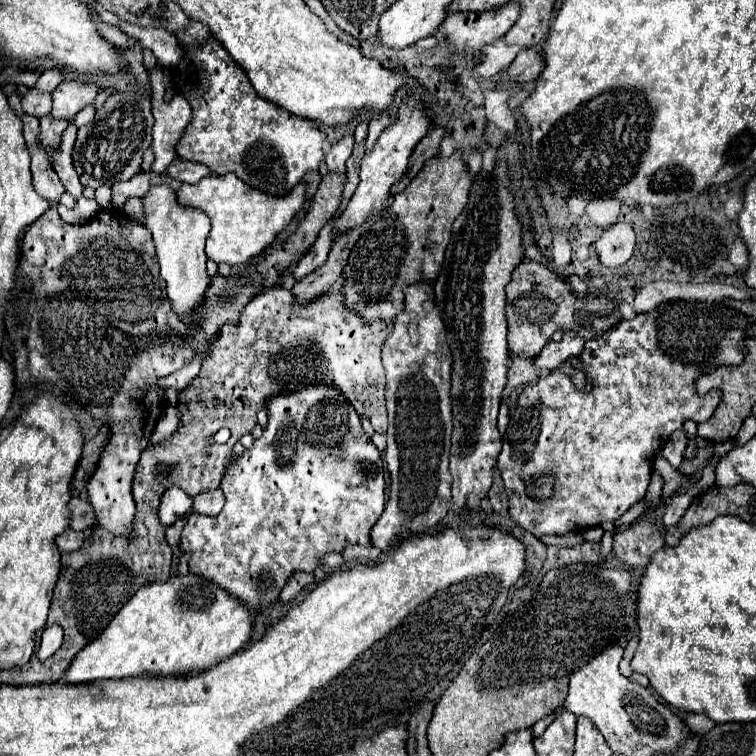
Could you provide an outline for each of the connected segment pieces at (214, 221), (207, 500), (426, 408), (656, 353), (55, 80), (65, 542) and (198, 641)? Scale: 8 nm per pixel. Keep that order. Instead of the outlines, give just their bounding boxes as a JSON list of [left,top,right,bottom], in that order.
[[177,175,305,265],[193,489,225,517],[371,285,451,553],[497,299,755,537],[35,69,63,93],[55,529,83,551],[63,575,255,683]]

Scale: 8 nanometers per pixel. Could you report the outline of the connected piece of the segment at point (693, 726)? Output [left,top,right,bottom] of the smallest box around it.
[685,715,715,735]

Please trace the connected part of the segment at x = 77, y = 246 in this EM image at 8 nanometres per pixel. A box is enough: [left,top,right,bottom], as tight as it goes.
[9,93,345,535]

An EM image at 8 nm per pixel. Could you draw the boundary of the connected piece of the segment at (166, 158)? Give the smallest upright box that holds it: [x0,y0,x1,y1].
[149,69,191,173]

